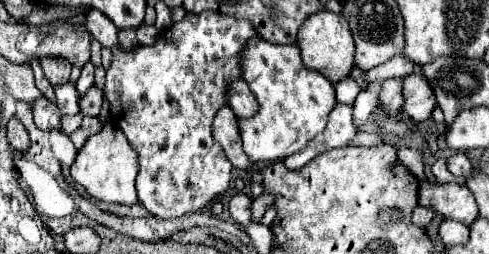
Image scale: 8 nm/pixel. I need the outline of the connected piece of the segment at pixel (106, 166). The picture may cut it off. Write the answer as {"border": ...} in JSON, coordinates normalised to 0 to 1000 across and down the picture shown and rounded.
{"border":[[[217,480],[209,512],[192,535],[184,535],[172,567],[172,583],[160,598],[151,646],[143,654],[147,701],[168,724],[184,772],[217,795],[258,803],[270,811],[282,795],[278,772],[278,685],[282,685],[282,638],[278,638],[278,591],[262,559],[262,543],[249,528],[249,512],[237,488]]]}

